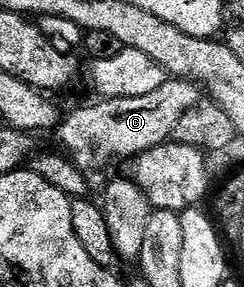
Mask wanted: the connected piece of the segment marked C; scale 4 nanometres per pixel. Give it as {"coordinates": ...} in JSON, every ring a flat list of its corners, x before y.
{"coordinates":[[175,77,160,84,156,92,148,92,148,96,98,100,95,106,74,110,59,121,56,135,63,146,59,147,79,170,98,170,108,165,113,158,128,160,171,141,176,124,180,124,180,116,198,105,199,101,198,83]]}

